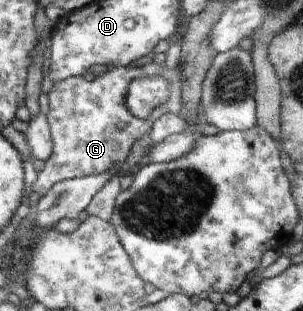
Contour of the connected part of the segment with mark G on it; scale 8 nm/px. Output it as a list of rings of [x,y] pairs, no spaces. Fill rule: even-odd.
[[[153,60],[136,64],[135,67],[107,67],[101,75],[95,75],[91,81],[84,76],[71,77],[62,82],[55,82],[48,93],[49,111],[46,114],[52,137],[53,151],[45,161],[43,170],[35,174],[31,182],[32,194],[46,195],[57,182],[73,178],[103,175],[115,167],[115,163],[123,163],[131,145],[151,129],[151,123],[165,114],[181,117],[183,109],[184,72],[179,62],[169,68],[165,63],[156,65]],[[161,77],[171,85],[171,97],[155,107],[145,119],[139,119],[127,107],[129,85],[133,78]]]

